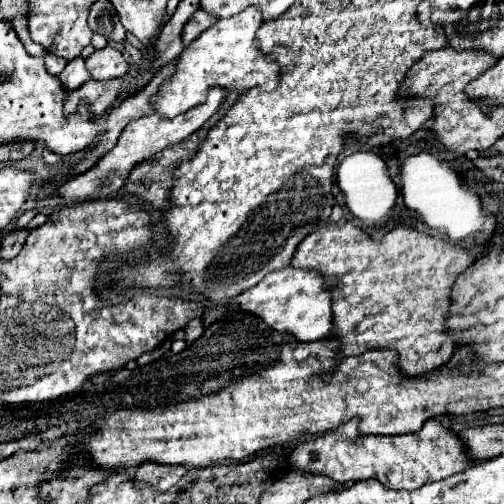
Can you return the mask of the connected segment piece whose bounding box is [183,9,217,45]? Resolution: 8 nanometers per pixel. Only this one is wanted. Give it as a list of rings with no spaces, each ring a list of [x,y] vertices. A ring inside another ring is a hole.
[[[197,9],[197,13],[193,13],[193,17],[187,21],[185,29],[183,29],[183,43],[189,45],[193,39],[197,39],[205,29],[209,29],[213,23],[217,21],[217,17],[209,15],[203,9]]]

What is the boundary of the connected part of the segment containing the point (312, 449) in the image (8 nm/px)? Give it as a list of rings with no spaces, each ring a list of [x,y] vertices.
[[[357,417],[333,433],[323,433],[313,441],[299,443],[291,453],[291,465],[295,469],[325,473],[339,483],[377,479],[389,489],[407,489],[413,491],[429,481],[439,481],[451,473],[463,471],[471,461],[461,457],[461,441],[457,435],[445,429],[437,419],[425,421],[421,431],[403,433],[403,435],[361,435]]]

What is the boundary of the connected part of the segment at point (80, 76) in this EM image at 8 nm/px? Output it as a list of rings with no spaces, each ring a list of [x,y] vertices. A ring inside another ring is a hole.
[[[75,57],[67,63],[67,67],[61,71],[61,83],[65,85],[65,89],[77,89],[81,87],[87,79],[91,79],[89,69],[85,67],[85,59],[83,57]]]

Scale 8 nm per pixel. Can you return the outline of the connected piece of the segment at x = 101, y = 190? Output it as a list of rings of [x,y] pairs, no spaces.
[[[209,87],[205,103],[199,103],[193,109],[189,109],[189,111],[173,117],[173,119],[165,119],[165,117],[159,117],[159,113],[153,113],[153,115],[145,115],[145,117],[141,117],[137,121],[131,121],[123,129],[117,145],[103,159],[99,159],[89,171],[85,171],[85,173],[73,177],[71,181],[67,181],[59,189],[59,195],[63,195],[69,201],[83,201],[83,199],[99,199],[99,197],[117,195],[117,189],[119,189],[117,187],[117,173],[119,173],[119,179],[127,179],[135,165],[139,165],[145,159],[161,153],[169,145],[175,145],[175,143],[181,143],[185,139],[189,139],[195,131],[199,131],[205,125],[207,119],[211,119],[219,111],[219,107],[227,99],[227,95],[229,95],[227,89]]]

